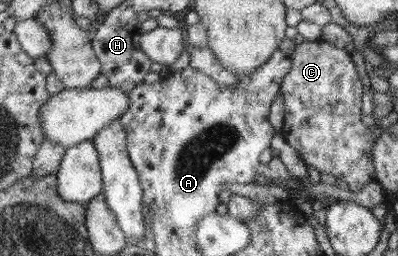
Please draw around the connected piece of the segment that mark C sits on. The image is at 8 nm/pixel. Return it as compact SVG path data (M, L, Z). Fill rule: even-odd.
M321 39L305 40L296 45L295 54L291 56L291 70L285 74L280 85L279 91L284 101L284 120L280 133L290 148L295 148L302 156L306 166L311 164L320 174L331 174L344 180L353 192L376 180L372 150L381 128L378 123L367 127L361 120L361 97L364 91L350 53Z

